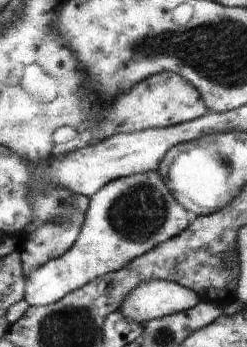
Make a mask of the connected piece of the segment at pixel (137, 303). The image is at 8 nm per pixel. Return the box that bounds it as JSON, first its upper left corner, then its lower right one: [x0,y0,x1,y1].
[121,281,200,323]

